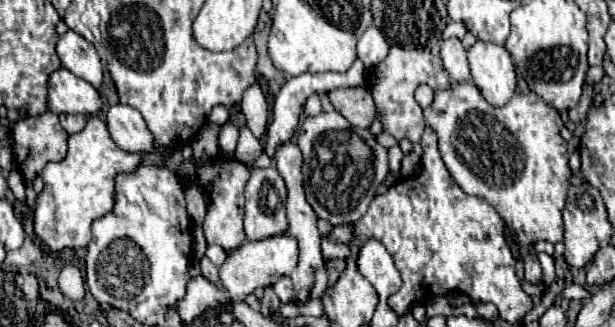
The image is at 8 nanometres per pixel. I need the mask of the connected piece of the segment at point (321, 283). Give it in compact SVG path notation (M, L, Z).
M322 267L322 269L318 269L318 273L314 273L314 285L310 290L310 299L322 297L326 287L328 287L328 275L326 275L326 269Z

